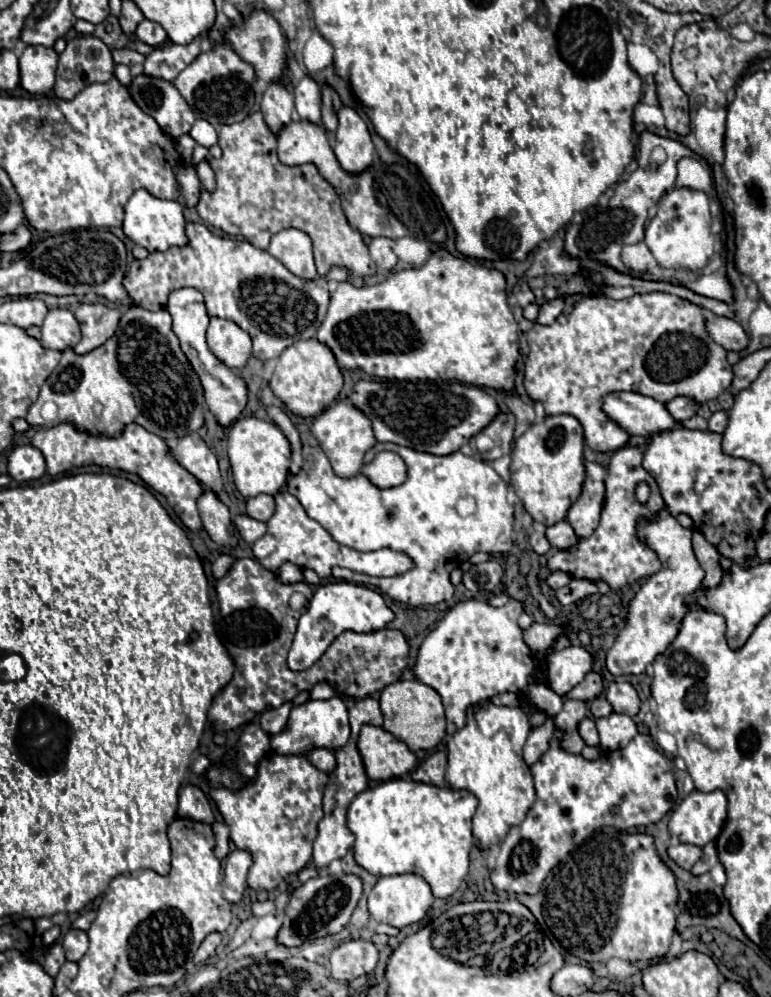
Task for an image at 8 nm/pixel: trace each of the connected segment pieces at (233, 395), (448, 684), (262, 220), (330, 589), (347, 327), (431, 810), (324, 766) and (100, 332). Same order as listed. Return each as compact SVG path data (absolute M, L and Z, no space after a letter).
M176 289L174 293L170 293L168 297L168 305L166 305L168 313L172 315L172 331L176 333L176 337L180 339L182 351L188 357L190 365L194 367L196 375L200 377L200 383L204 387L204 397L206 397L206 405L210 409L210 413L216 417L218 425L222 427L230 427L240 413L244 411L246 403L248 403L248 383L236 375L234 371L230 371L206 345L206 327L208 327L208 315L206 315L206 307L204 307L204 297L200 291L196 289Z
M510 599L504 607L492 607L488 603L482 603L482 601L464 601L464 603L458 603L456 607L452 607L442 619L440 623L436 625L436 629L422 641L422 647L418 651L418 657L416 657L416 665L414 665L414 673L416 677L430 685L442 699L444 699L444 709L446 709L446 721L448 721L448 733L452 735L456 729L460 729L466 721L466 709L470 705L478 705L478 703L484 703L486 699L498 695L498 693L504 693L504 691L524 691L530 699L534 699L534 705L544 711L548 717L554 717L560 709L562 709L562 703L566 699L582 699L582 701L592 701L592 699L598 697L601 694L605 694L606 699L610 701L610 705L613 707L613 711L616 713L622 713L628 715L628 717L634 717L640 709L640 699L638 699L638 693L636 689L628 683L628 681L619 680L612 682L606 686L603 682L603 678L598 673L588 673L584 677L584 681L580 685L576 685L566 697L558 697L554 691L550 691L550 687L546 683L538 683L532 679L532 671L538 671L542 667L540 659L536 655L532 655L532 651L528 649L528 645L524 643L522 639L522 629L518 627L518 617L522 613L522 603L516 601L516 599Z
M260 111L248 115L240 123L222 125L218 131L218 145L222 147L222 157L208 161L216 175L216 189L202 189L196 203L196 211L206 223L228 235L236 231L260 249L268 249L270 237L280 229L296 227L306 231L312 239L318 275L326 275L330 267L352 269L352 275L358 277L376 273L376 263L362 235L348 223L334 187L312 163L298 167L280 163L276 155L276 135L272 135Z
M328 581L324 585L318 585L306 613L300 617L298 631L288 655L288 667L292 671L310 669L326 653L330 643L340 633L344 631L374 633L384 629L392 621L394 621L394 613L386 605L384 597L366 585L358 585L350 581Z
M446 249L434 251L422 267L404 269L376 285L354 287L352 283L338 283L316 339L332 349L340 369L362 369L378 379L442 379L492 389L514 387L514 365L520 355L518 325L506 303L504 275L454 257Z
M390 779L378 783L356 795L348 809L348 829L354 833L354 859L372 875L398 875L416 873L432 889L434 897L450 897L468 875L470 849L474 845L472 835L472 815L476 811L478 799L468 789L436 787L426 783L416 783L412 779Z
M316 747L316 749L308 751L306 757L308 757L308 761L312 761L312 765L316 765L320 771L326 771L326 773L332 771L334 765L336 765L334 753L332 753L330 749L320 749L320 747Z
M82 303L78 305L74 315L82 329L82 339L74 345L74 351L80 355L108 341L114 335L118 327L118 319L120 319L120 311L106 307L104 303L92 303L92 305Z

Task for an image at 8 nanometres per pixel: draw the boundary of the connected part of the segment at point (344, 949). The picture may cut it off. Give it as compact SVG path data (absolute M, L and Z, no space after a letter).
M356 939L340 945L330 955L330 973L334 979L352 981L372 973L378 965L378 947L372 941Z

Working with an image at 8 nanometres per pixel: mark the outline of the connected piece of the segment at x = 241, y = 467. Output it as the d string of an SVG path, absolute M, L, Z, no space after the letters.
M256 417L238 419L230 427L228 457L230 457L236 489L246 499L256 497L260 493L276 495L286 485L288 467L290 467L290 443L284 437L284 433L278 429L278 425L274 425L274 423L268 423L268 421L256 419Z

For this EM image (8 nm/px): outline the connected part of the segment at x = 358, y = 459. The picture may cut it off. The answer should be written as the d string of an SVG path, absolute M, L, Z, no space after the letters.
M340 399L334 405L330 405L324 413L320 413L310 427L310 433L316 437L316 441L328 455L334 473L340 477L354 477L362 473L364 453L376 443L372 433L372 423L364 413L360 413L360 409L356 409L350 403L350 399Z

